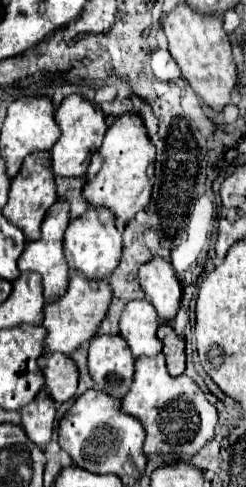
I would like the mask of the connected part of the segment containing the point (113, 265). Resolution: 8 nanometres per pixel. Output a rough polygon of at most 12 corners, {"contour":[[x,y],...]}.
{"contour":[[106,210],[64,232],[64,258],[88,280],[112,276],[122,234]]}

